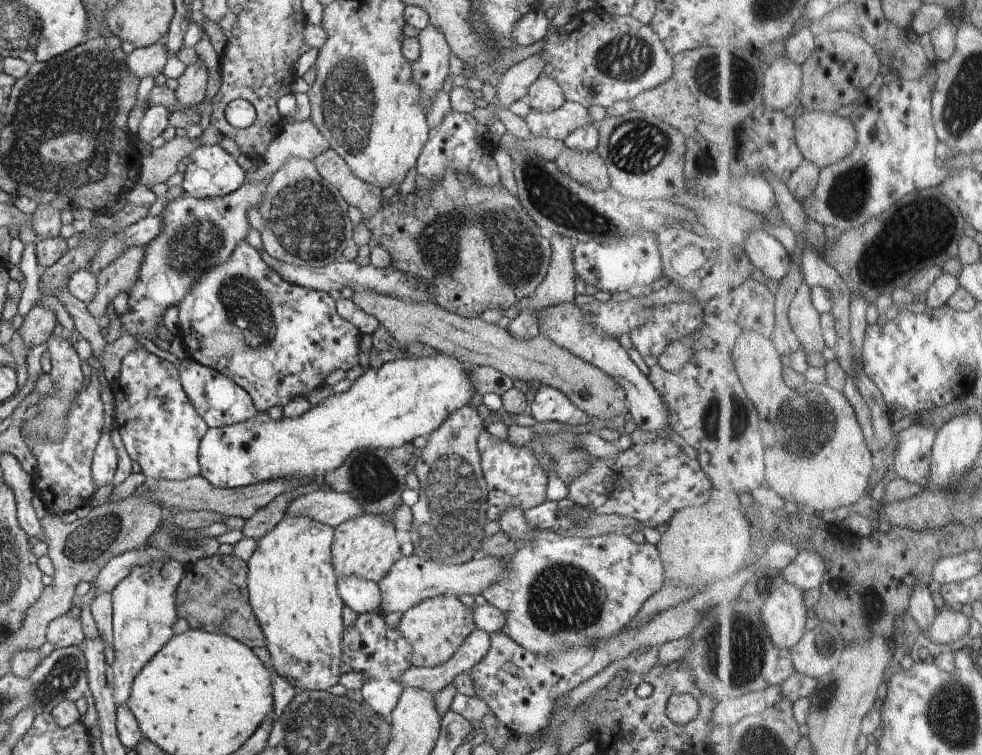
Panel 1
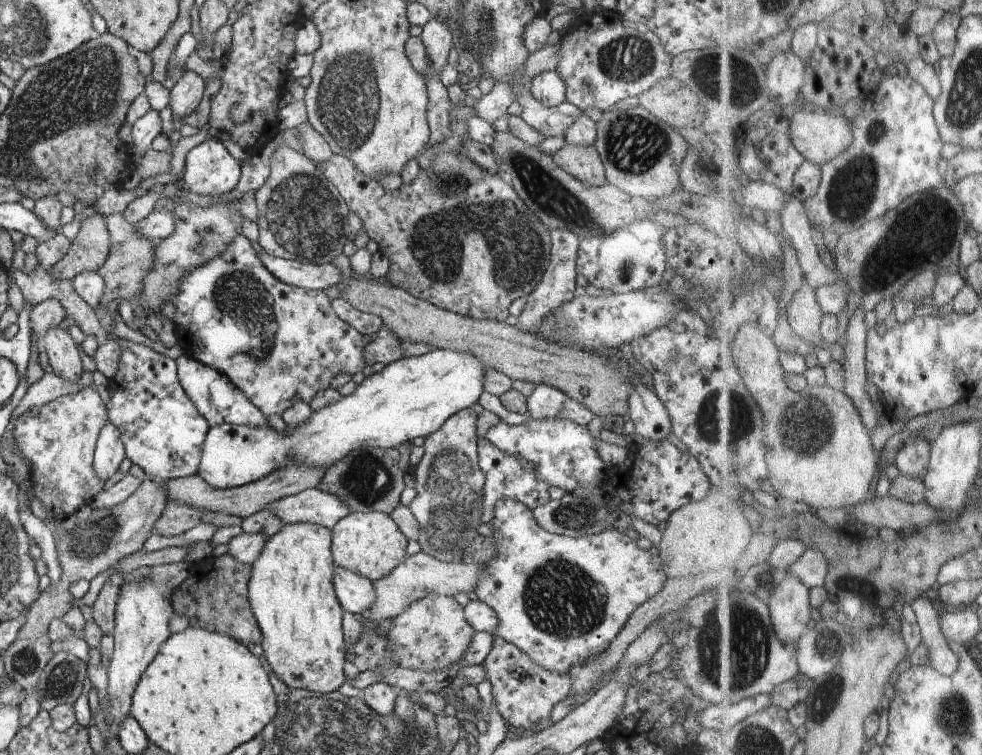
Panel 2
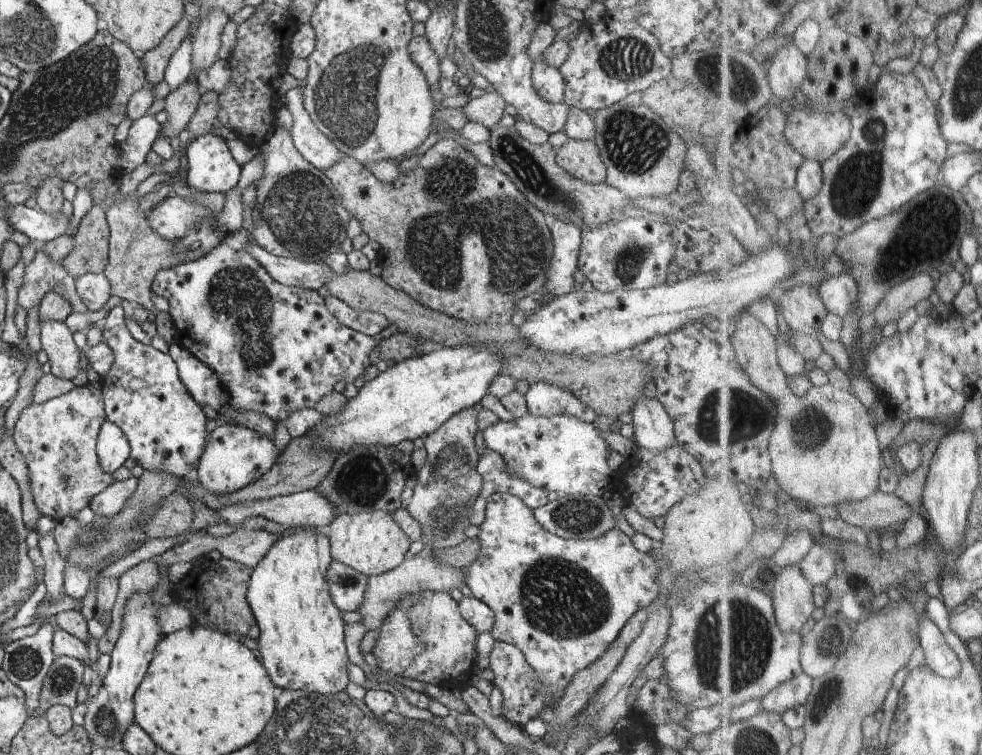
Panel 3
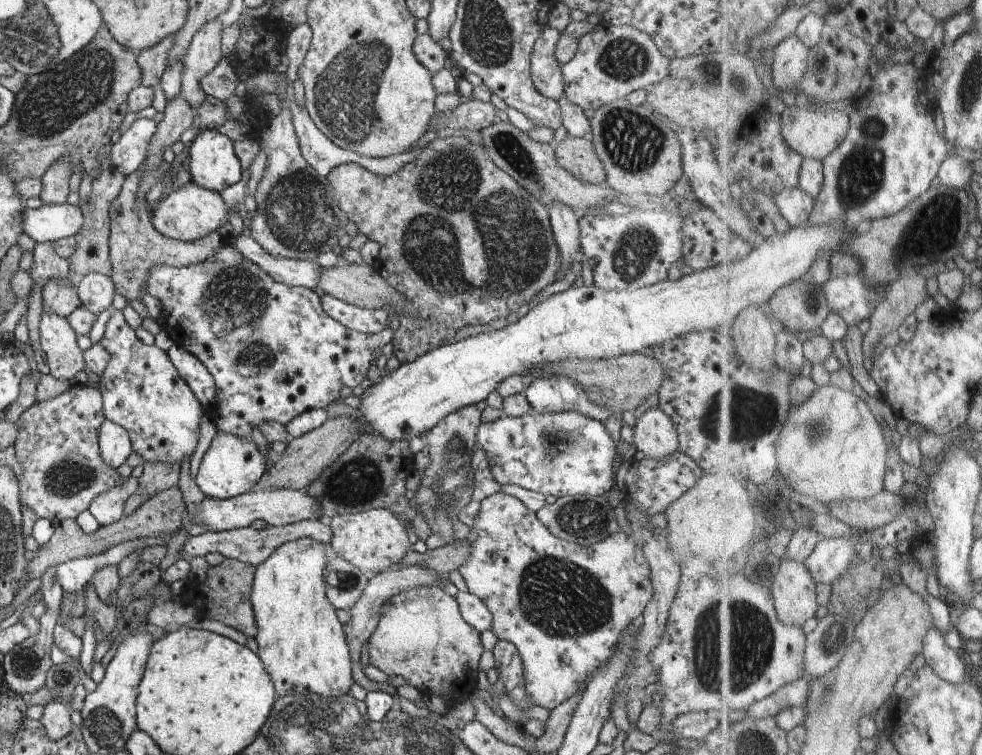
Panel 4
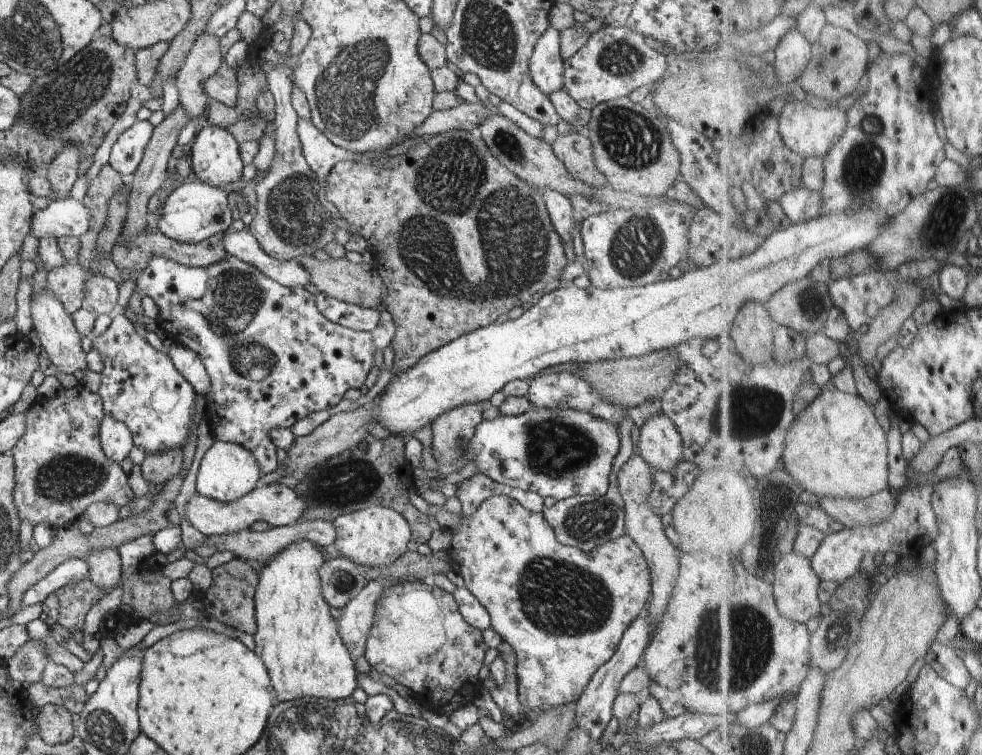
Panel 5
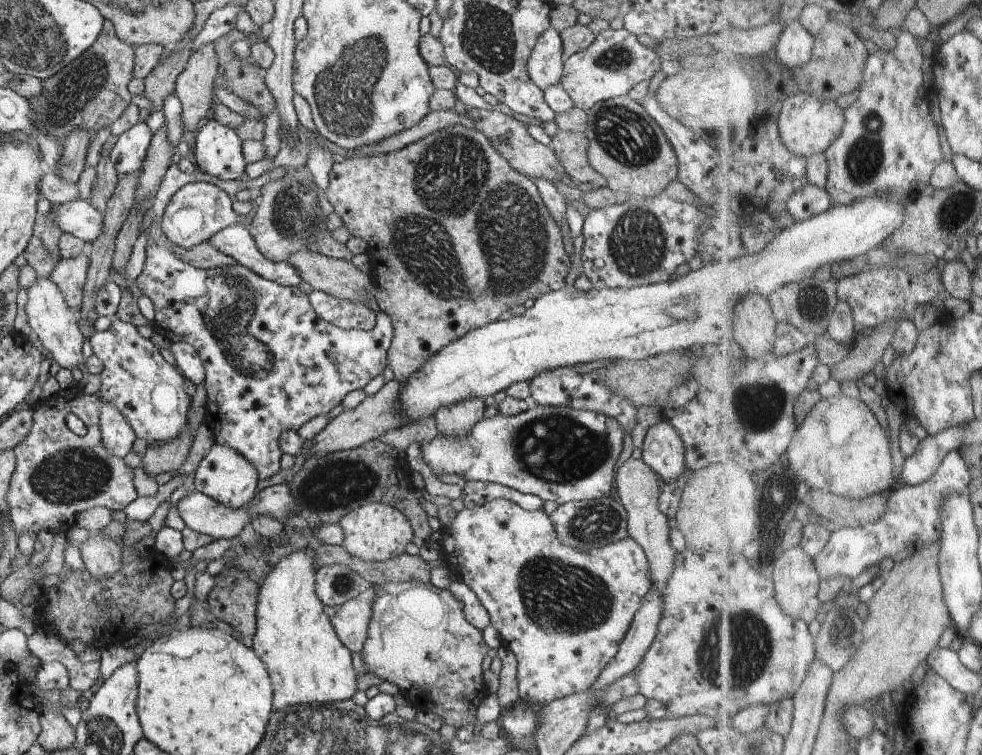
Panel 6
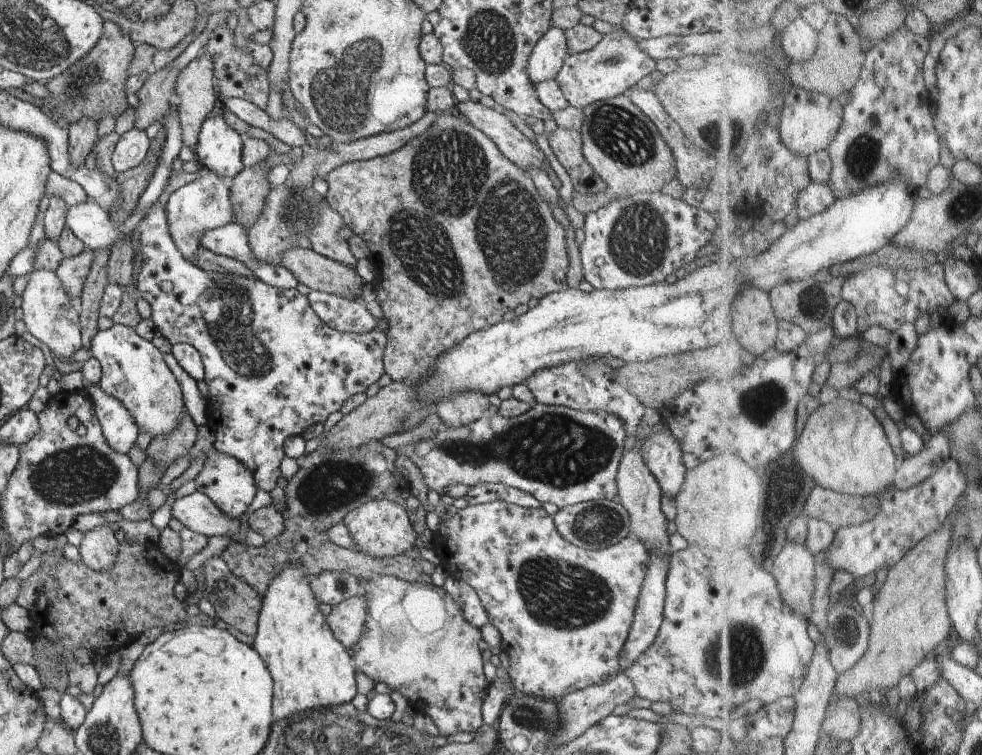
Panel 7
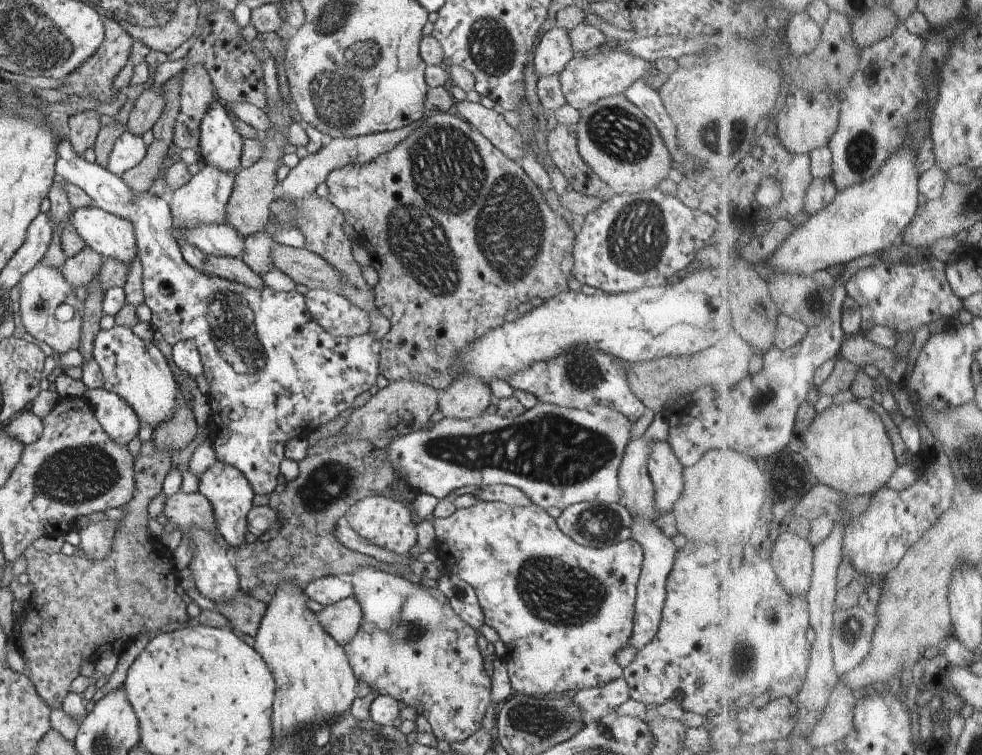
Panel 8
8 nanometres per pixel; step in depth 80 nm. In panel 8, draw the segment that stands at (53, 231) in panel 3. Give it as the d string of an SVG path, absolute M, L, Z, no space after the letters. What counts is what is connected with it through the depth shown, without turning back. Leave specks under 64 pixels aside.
M94 203L78 207L70 214L68 223L102 258L112 257L129 265L134 261L137 242L135 228L130 221L103 211Z

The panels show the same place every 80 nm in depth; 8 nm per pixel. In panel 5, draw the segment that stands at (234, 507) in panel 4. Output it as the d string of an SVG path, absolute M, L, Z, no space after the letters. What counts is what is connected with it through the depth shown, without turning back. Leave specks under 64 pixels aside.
M272 483L263 487L255 488L252 492L245 494L242 498L230 502L196 496L188 502L185 513L190 524L203 535L221 535L233 533L242 529L250 529L250 525L256 520L266 520L272 527L281 527L294 524L302 518L306 511L305 500L298 493L287 486Z

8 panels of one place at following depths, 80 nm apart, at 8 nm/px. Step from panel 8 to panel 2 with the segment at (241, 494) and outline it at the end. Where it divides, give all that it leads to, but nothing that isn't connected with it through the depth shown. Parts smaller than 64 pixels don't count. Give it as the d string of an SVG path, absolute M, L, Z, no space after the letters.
M436 348L418 357L402 357L387 364L381 372L367 376L351 394L342 395L339 400L313 411L308 420L294 426L288 425L284 431L276 431L270 425L251 427L224 423L210 427L202 447L197 474L212 487L233 489L263 479L270 473L280 472L286 465L328 468L342 460L351 450L362 446L396 448L416 436L427 437L436 432L447 418L478 402L484 392L486 369L478 357L450 349Z

